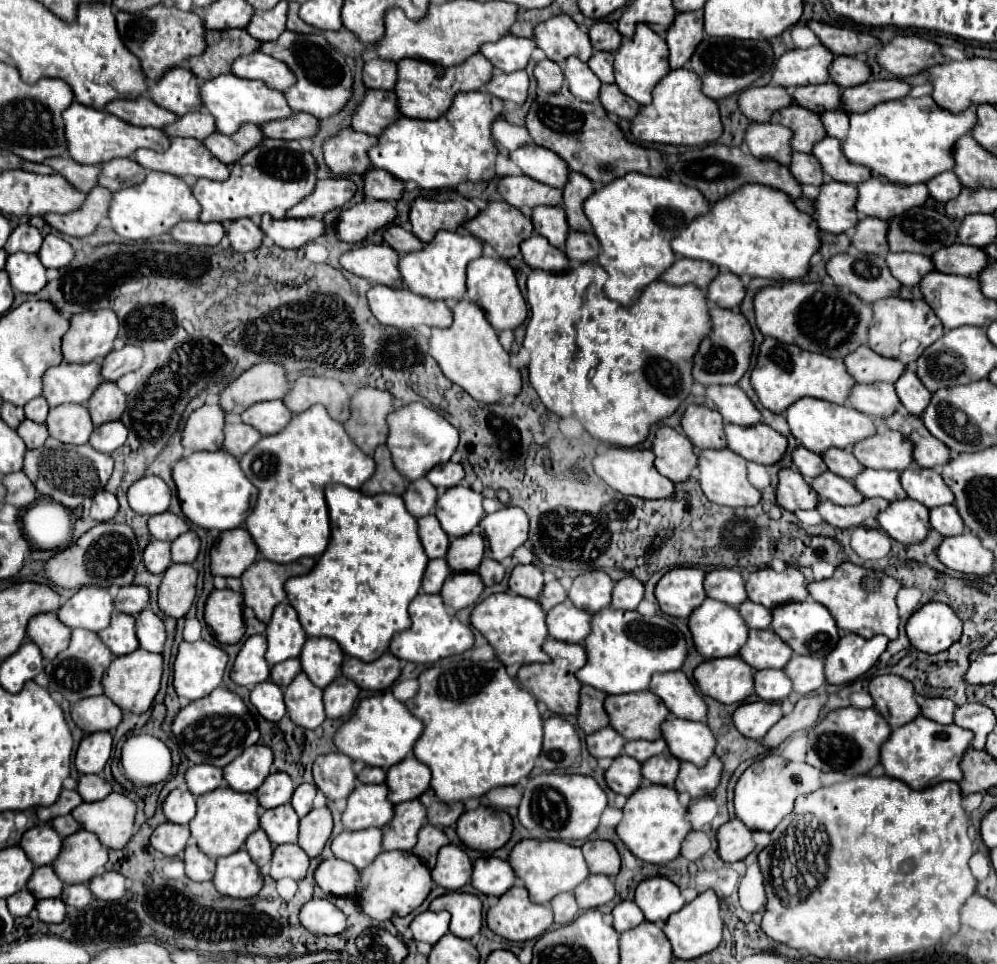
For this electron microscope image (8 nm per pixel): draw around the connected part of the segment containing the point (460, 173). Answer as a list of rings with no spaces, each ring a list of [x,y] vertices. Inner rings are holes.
[[[483,90],[457,94],[451,108],[437,120],[401,118],[391,124],[379,144],[369,150],[373,166],[391,172],[395,178],[413,180],[419,188],[457,188],[461,182],[489,182],[495,178],[497,146],[491,138],[491,126],[503,112],[503,100]]]

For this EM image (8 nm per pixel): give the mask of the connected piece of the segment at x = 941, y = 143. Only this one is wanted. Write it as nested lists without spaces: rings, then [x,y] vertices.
[[[921,96],[921,98],[901,98],[901,100],[891,100],[891,102],[883,102],[879,106],[875,106],[869,112],[863,114],[851,114],[851,128],[849,128],[849,136],[847,140],[843,140],[843,154],[853,162],[853,164],[861,164],[871,168],[873,174],[881,174],[885,178],[891,178],[899,184],[917,184],[917,182],[927,182],[931,178],[935,178],[941,172],[947,172],[955,166],[953,160],[953,146],[955,142],[969,134],[975,124],[977,124],[977,116],[975,116],[975,108],[969,108],[961,114],[951,114],[943,108],[939,108],[935,104],[935,100],[931,96]]]

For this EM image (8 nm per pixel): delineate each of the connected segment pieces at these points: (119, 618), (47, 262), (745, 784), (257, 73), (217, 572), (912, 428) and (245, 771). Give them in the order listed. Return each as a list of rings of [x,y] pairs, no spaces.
[[[119,612],[113,614],[111,624],[97,634],[115,656],[125,656],[139,648],[135,636],[135,618],[129,614],[119,614]]]
[[[47,234],[37,256],[45,268],[63,268],[73,260],[75,252],[73,252],[71,244],[67,244],[63,238],[59,238],[55,234]]]
[[[767,756],[749,766],[735,784],[735,814],[751,830],[773,832],[775,826],[793,812],[793,802],[799,794],[821,788],[819,770],[805,762],[787,762],[781,756]]]
[[[253,52],[249,56],[237,58],[231,72],[239,78],[263,80],[265,84],[271,84],[271,88],[279,88],[281,92],[295,84],[295,74],[287,68],[287,64],[263,52]]]
[[[245,528],[225,530],[219,542],[211,548],[211,574],[213,576],[241,576],[255,558],[257,548]]]
[[[893,414],[885,418],[885,424],[891,430],[899,430],[907,434],[907,438],[915,444],[915,462],[923,468],[935,468],[935,466],[945,466],[951,460],[951,450],[937,440],[921,422],[917,416],[901,416]]]
[[[255,744],[223,768],[227,784],[237,792],[255,792],[269,776],[273,752],[267,746]]]

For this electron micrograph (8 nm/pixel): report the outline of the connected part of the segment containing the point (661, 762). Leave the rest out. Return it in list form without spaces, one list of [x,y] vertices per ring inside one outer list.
[[[669,752],[653,756],[641,766],[641,776],[645,780],[663,786],[673,786],[677,772],[679,772],[679,760],[675,760],[675,756],[671,756]]]

